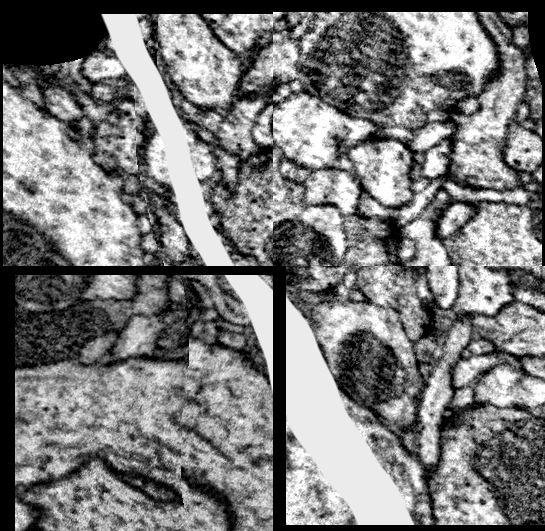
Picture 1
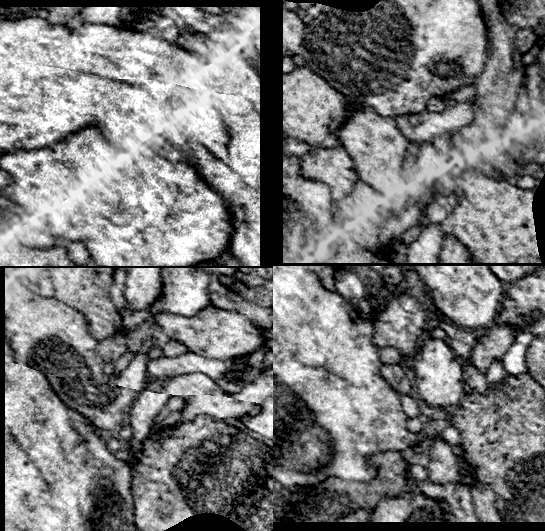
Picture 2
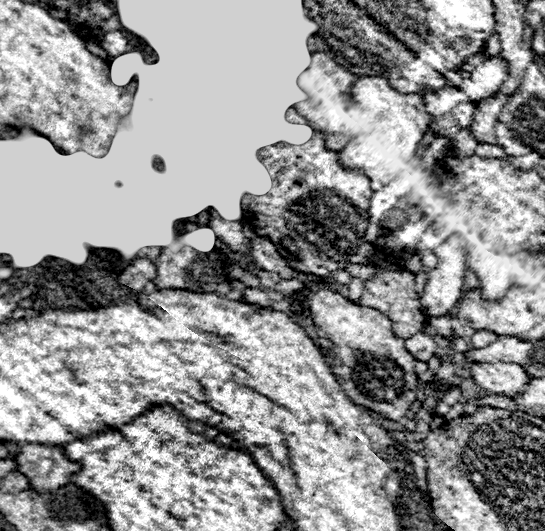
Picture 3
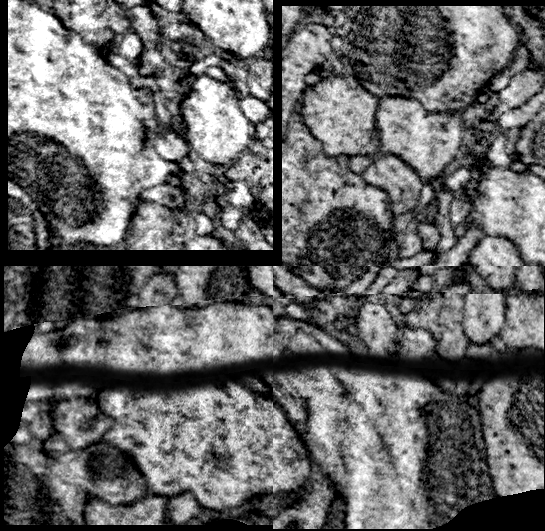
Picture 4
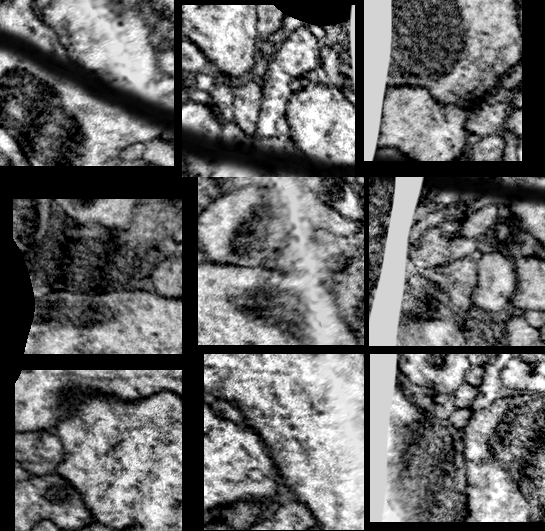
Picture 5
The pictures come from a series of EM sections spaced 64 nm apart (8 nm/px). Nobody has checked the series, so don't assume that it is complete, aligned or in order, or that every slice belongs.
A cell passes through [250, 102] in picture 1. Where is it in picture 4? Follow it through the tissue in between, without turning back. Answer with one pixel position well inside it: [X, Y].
[261, 79]

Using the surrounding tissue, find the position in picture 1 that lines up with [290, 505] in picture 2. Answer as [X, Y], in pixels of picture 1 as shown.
[38, 328]

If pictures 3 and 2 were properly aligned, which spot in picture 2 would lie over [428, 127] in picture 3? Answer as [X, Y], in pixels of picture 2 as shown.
[407, 150]

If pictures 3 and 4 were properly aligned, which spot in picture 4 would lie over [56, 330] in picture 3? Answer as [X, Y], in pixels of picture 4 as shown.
[86, 347]

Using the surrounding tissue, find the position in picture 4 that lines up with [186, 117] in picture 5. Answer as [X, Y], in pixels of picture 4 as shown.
[206, 87]

